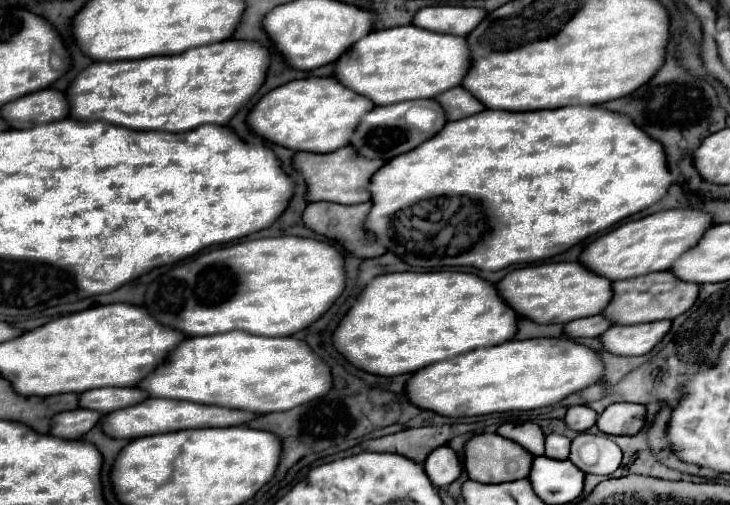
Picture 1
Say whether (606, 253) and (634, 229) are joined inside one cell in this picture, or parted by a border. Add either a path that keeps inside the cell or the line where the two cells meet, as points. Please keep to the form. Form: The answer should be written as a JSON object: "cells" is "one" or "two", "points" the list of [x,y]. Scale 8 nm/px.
{"cells":"one","points":[[609,255],[626,233]]}

